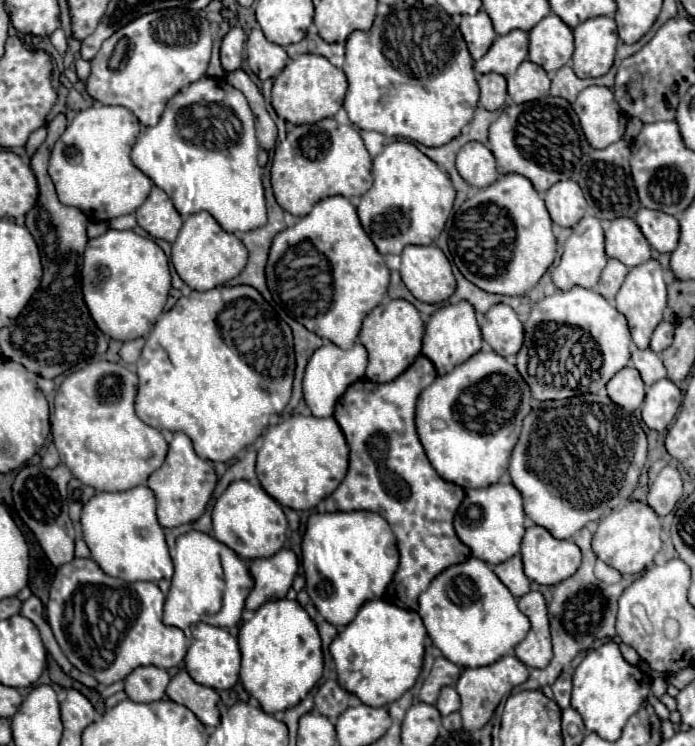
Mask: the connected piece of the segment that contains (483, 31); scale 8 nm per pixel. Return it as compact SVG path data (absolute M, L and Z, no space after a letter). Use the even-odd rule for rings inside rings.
M480 10L474 16L462 16L460 32L462 32L474 60L482 58L486 54L486 50L492 46L492 42L496 40L496 32L492 28L490 16L484 10Z

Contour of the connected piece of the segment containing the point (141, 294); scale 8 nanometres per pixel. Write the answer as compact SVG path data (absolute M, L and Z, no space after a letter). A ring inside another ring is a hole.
M106 230L106 234L88 240L82 264L82 294L92 320L106 336L122 342L148 336L158 316L162 314L168 292L170 292L170 266L166 254L154 240L140 236L132 230Z

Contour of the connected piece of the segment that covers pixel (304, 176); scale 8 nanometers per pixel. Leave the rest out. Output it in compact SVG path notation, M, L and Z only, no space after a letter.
M326 118L310 126L304 124L292 128L288 132L288 138L276 146L270 174L272 174L272 188L276 202L292 216L306 216L316 202L328 196L346 196L346 198L362 196L372 186L370 168L372 168L372 160L358 130L354 130L350 124L338 124L334 118Z

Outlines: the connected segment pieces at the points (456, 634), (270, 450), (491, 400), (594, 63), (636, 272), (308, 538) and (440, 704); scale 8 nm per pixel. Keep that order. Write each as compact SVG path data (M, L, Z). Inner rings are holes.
M474 556L446 568L434 578L430 588L420 594L418 614L434 646L460 668L478 668L496 662L510 654L530 630L528 618L518 610L516 598L498 580L492 566Z
M294 414L286 418L284 422L270 426L264 432L262 446L258 448L258 460L256 460L256 474L262 484L262 488L282 506L292 510L310 510L314 508L322 498L332 494L336 486L344 480L348 470L348 446L346 438L334 422L334 418L316 418L316 416L302 416Z
M480 350L450 374L438 376L418 396L416 406L418 436L434 470L460 488L496 484L508 468L522 420L530 412L530 400L530 388L516 366L494 350Z
M598 16L574 28L572 70L578 78L604 76L614 64L618 44L616 22L608 16Z
M648 260L640 266L630 268L622 288L616 294L616 308L628 320L632 342L638 348L648 348L650 334L662 322L662 312L666 308L666 282L664 282L664 276L662 276L662 268L656 260Z
M374 512L312 514L302 538L302 568L306 592L316 610L334 626L354 620L364 602L380 600L398 568L398 548L390 524Z
M452 686L442 688L440 698L438 698L438 702L436 702L436 708L438 708L438 712L440 712L442 716L448 716L448 714L460 710L460 698L458 698L458 692L456 692Z

